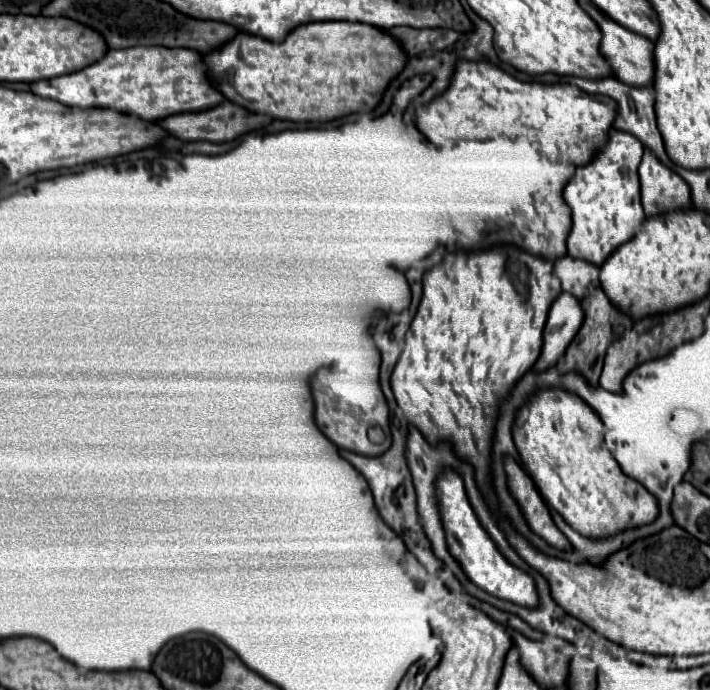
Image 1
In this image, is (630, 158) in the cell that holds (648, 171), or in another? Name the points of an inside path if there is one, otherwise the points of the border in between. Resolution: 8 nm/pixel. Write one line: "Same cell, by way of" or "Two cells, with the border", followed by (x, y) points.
Two cells, with the border (645, 147), (641, 159), (641, 164), (638, 168), (638, 174), (640, 179), (640, 200), (646, 216)

